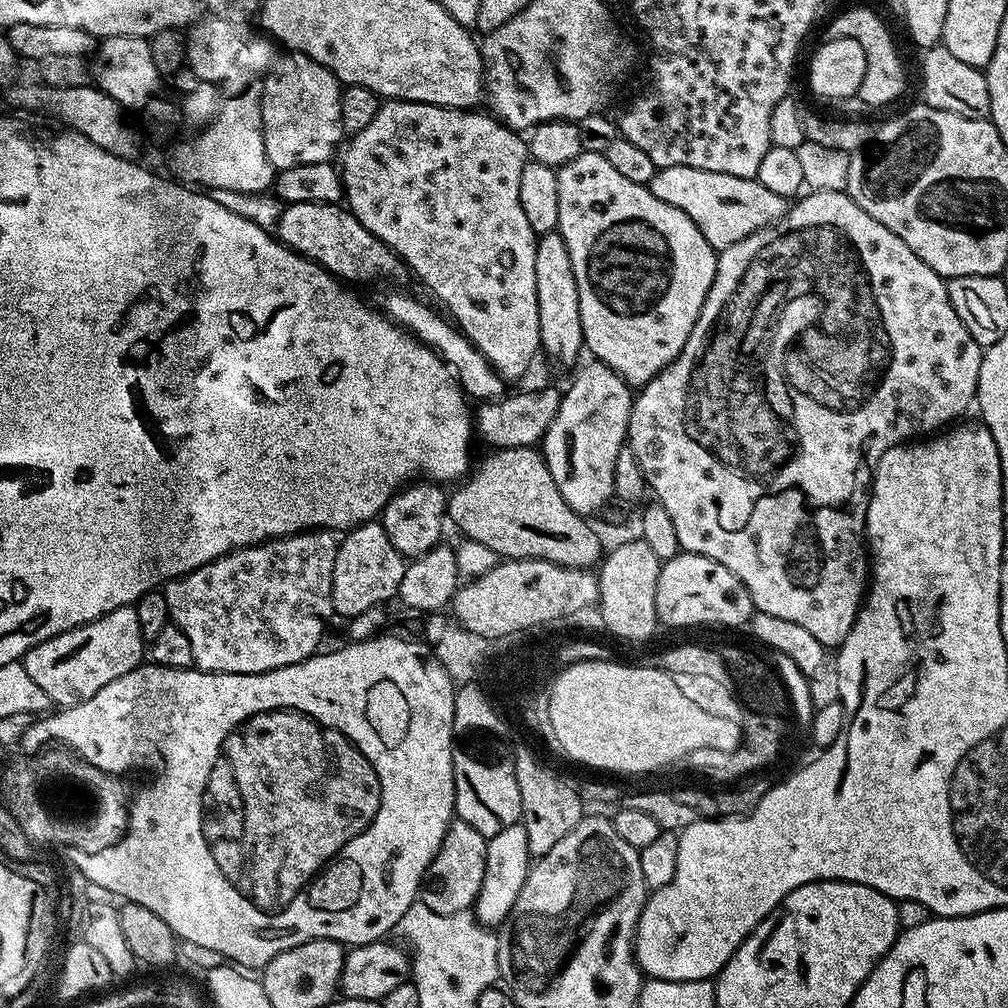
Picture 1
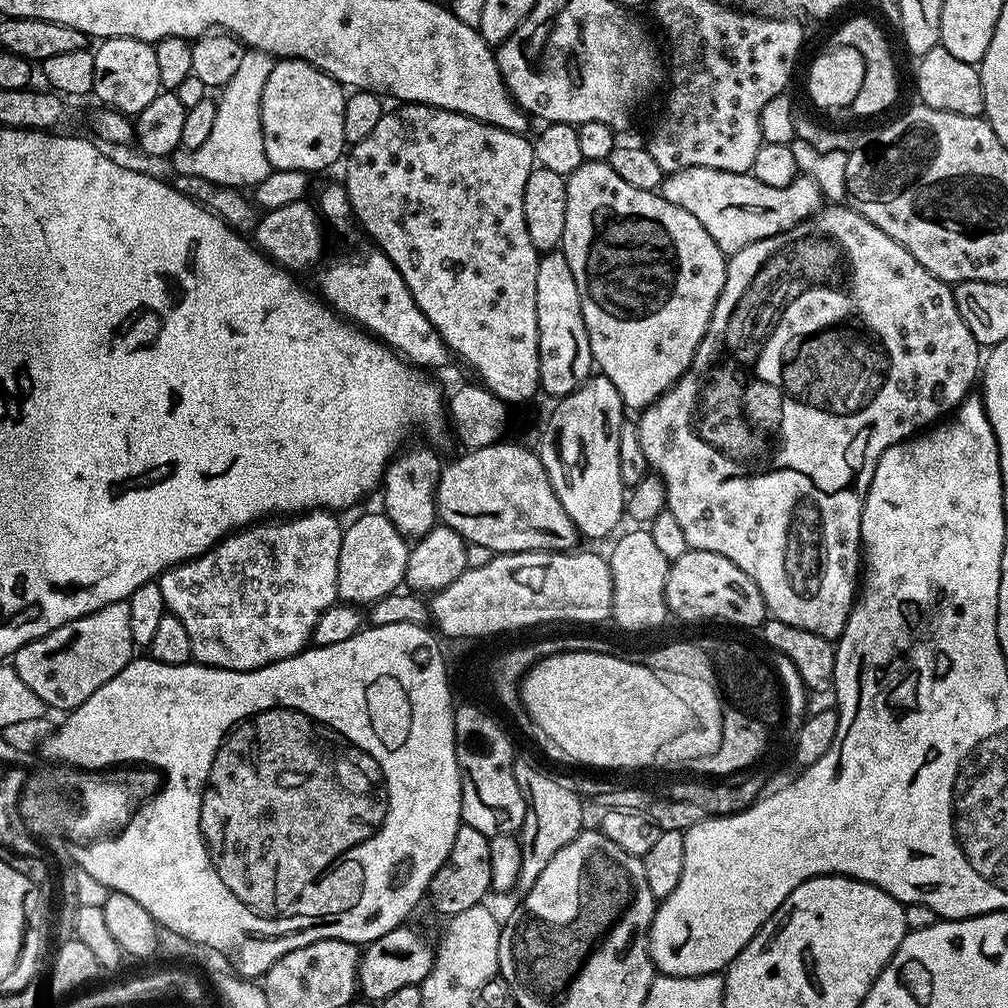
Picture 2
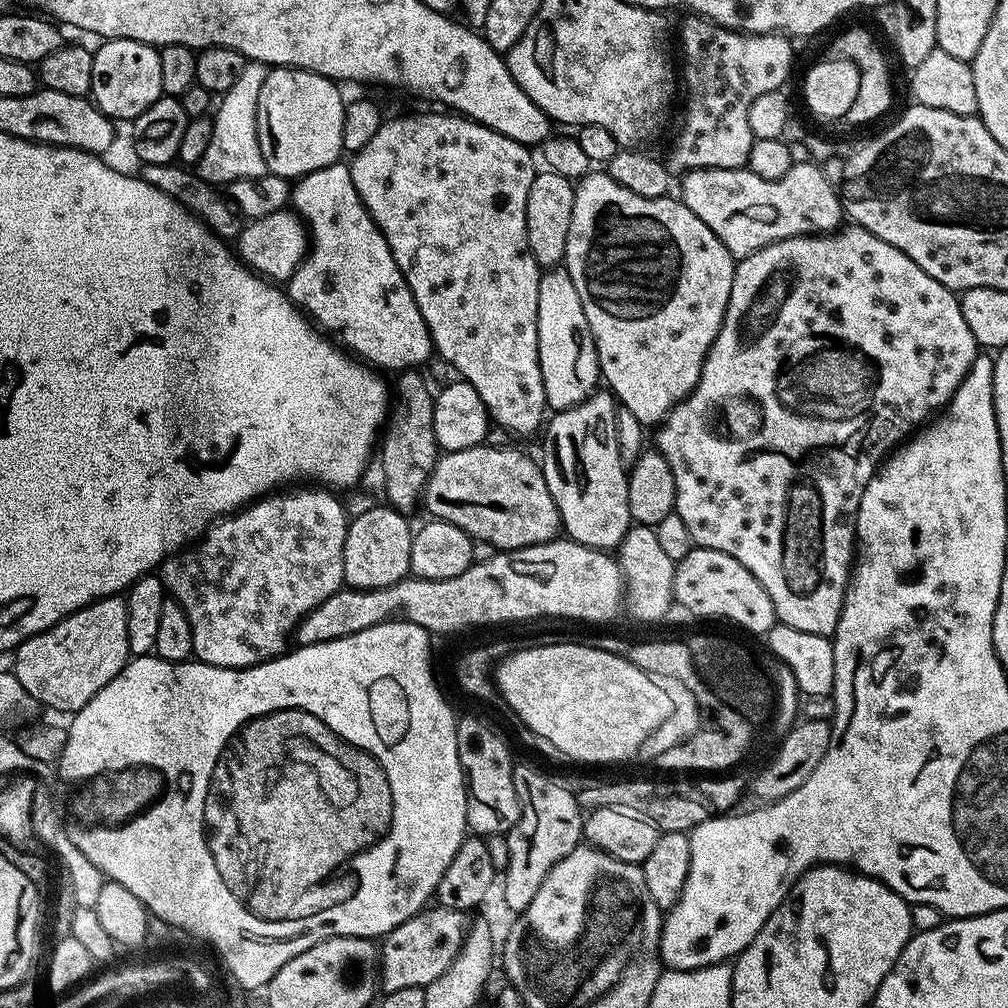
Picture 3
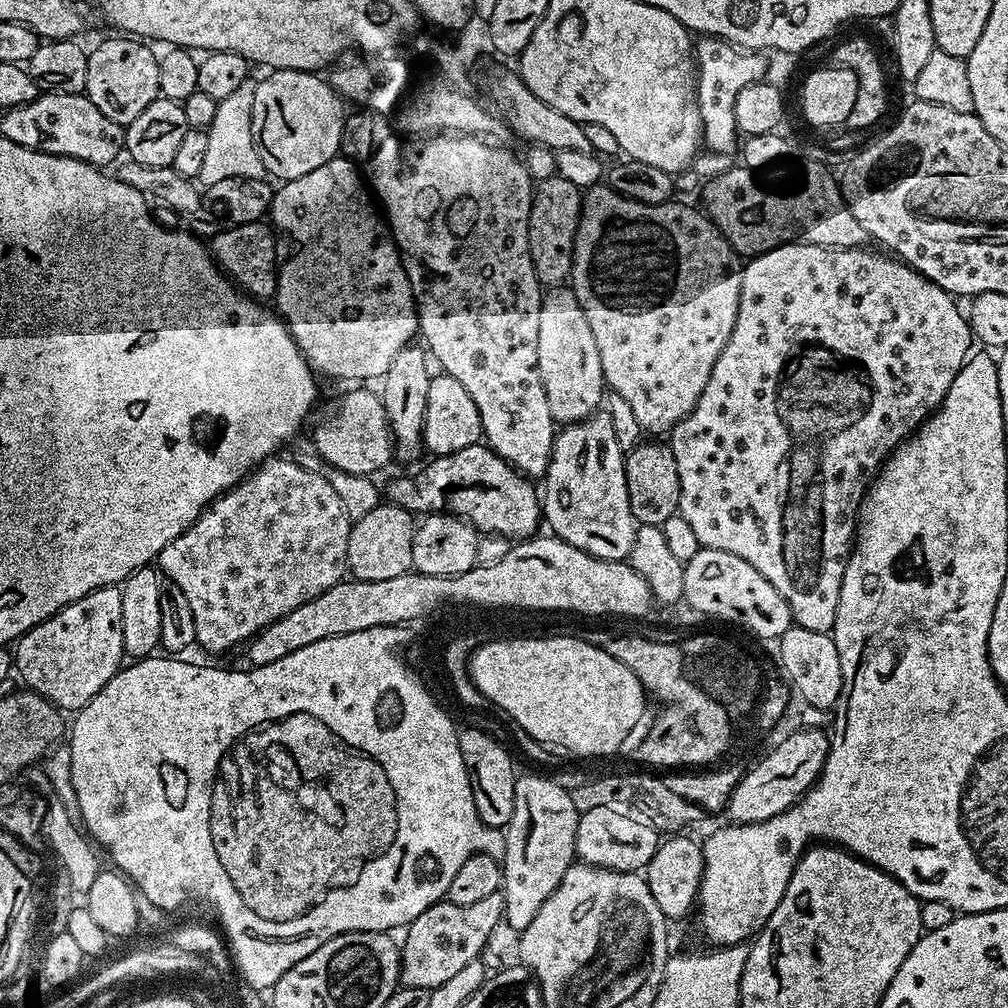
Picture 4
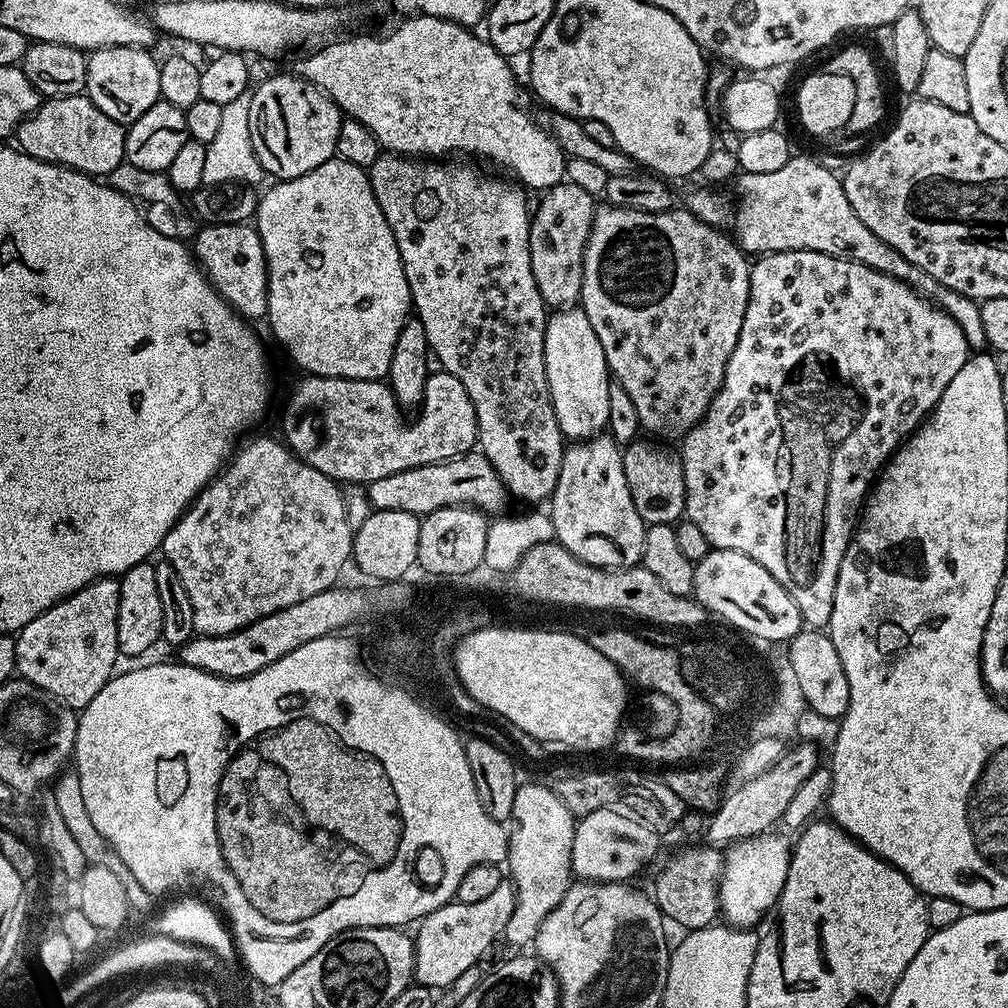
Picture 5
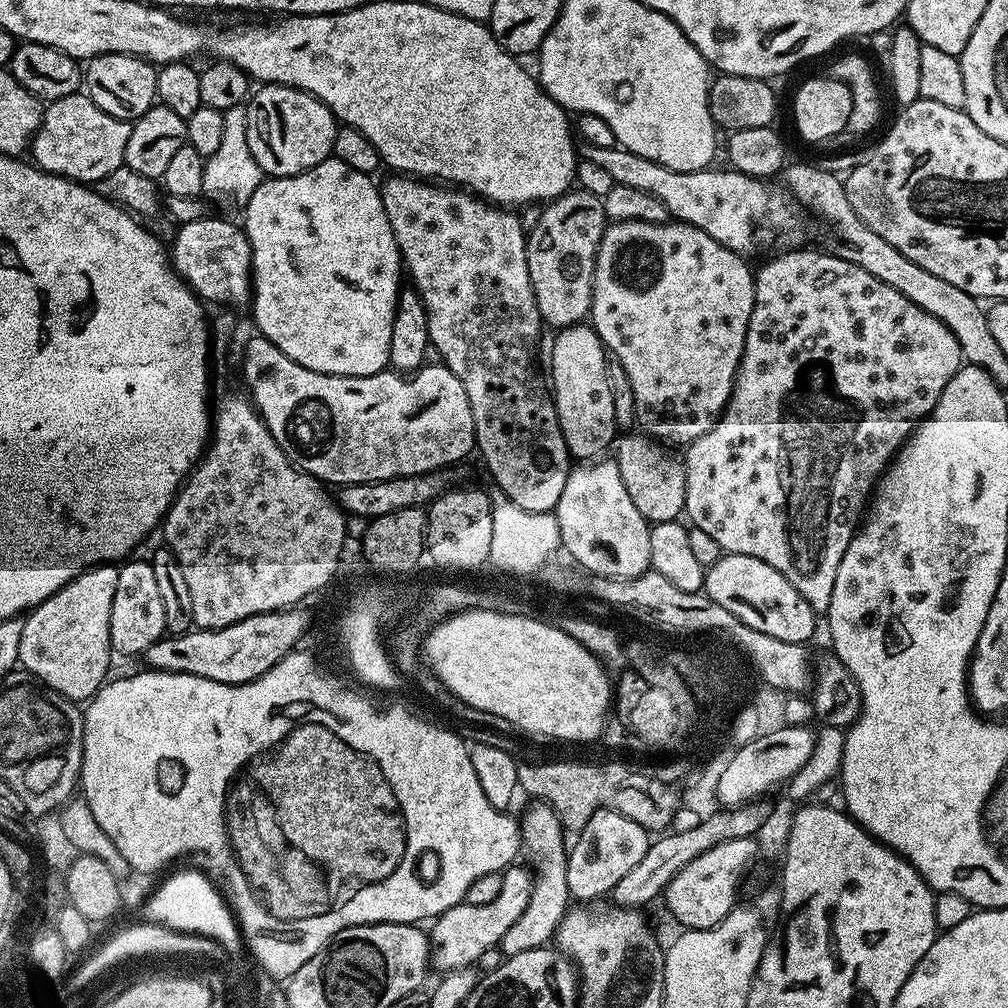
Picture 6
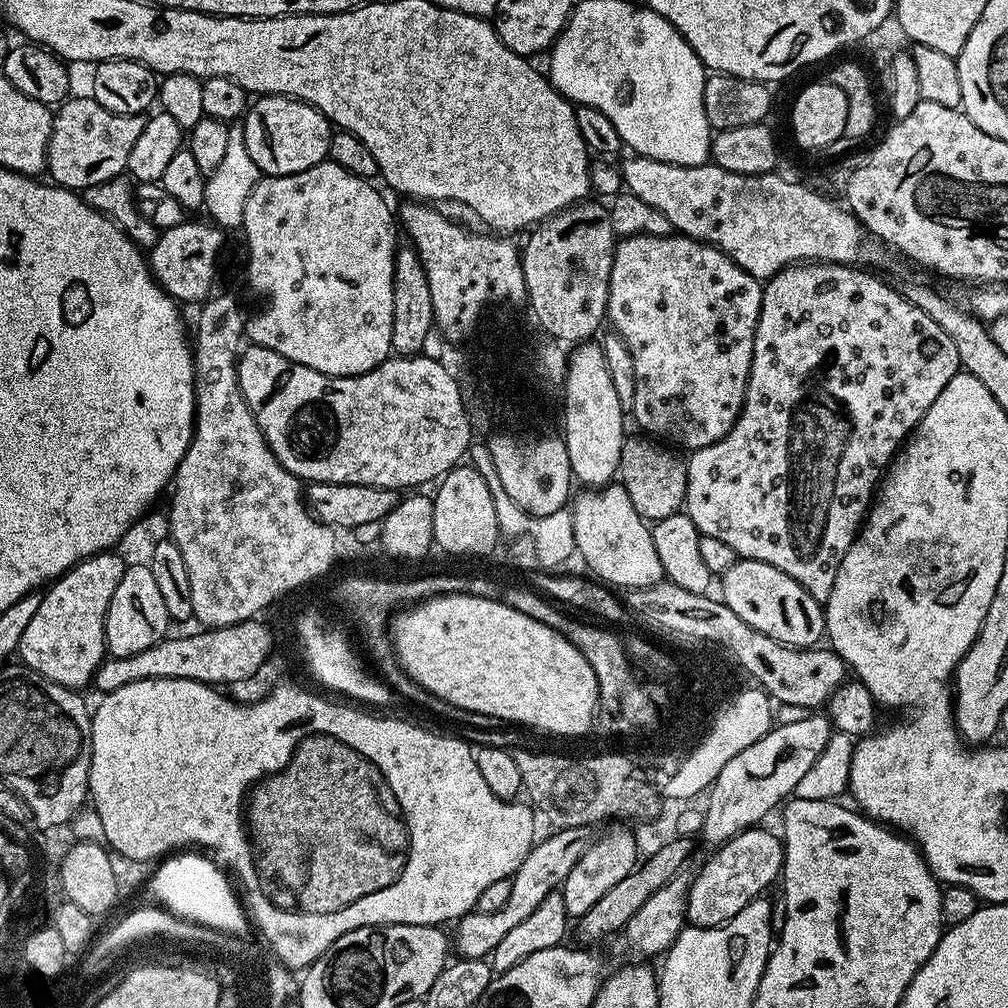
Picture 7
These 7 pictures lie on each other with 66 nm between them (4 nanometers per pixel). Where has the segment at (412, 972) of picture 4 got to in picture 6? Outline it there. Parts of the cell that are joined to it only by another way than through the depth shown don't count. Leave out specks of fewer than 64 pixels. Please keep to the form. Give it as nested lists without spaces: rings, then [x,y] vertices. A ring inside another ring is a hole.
[[[509,866],[504,869],[502,875],[502,890],[494,902],[488,902],[486,906],[474,906],[473,904],[458,903],[442,915],[431,921],[430,927],[430,964],[440,974],[457,971],[460,968],[471,968],[491,948],[499,945],[500,939],[522,918],[522,910],[526,910],[526,904],[530,902],[532,893],[533,873],[527,867],[516,868]]]

